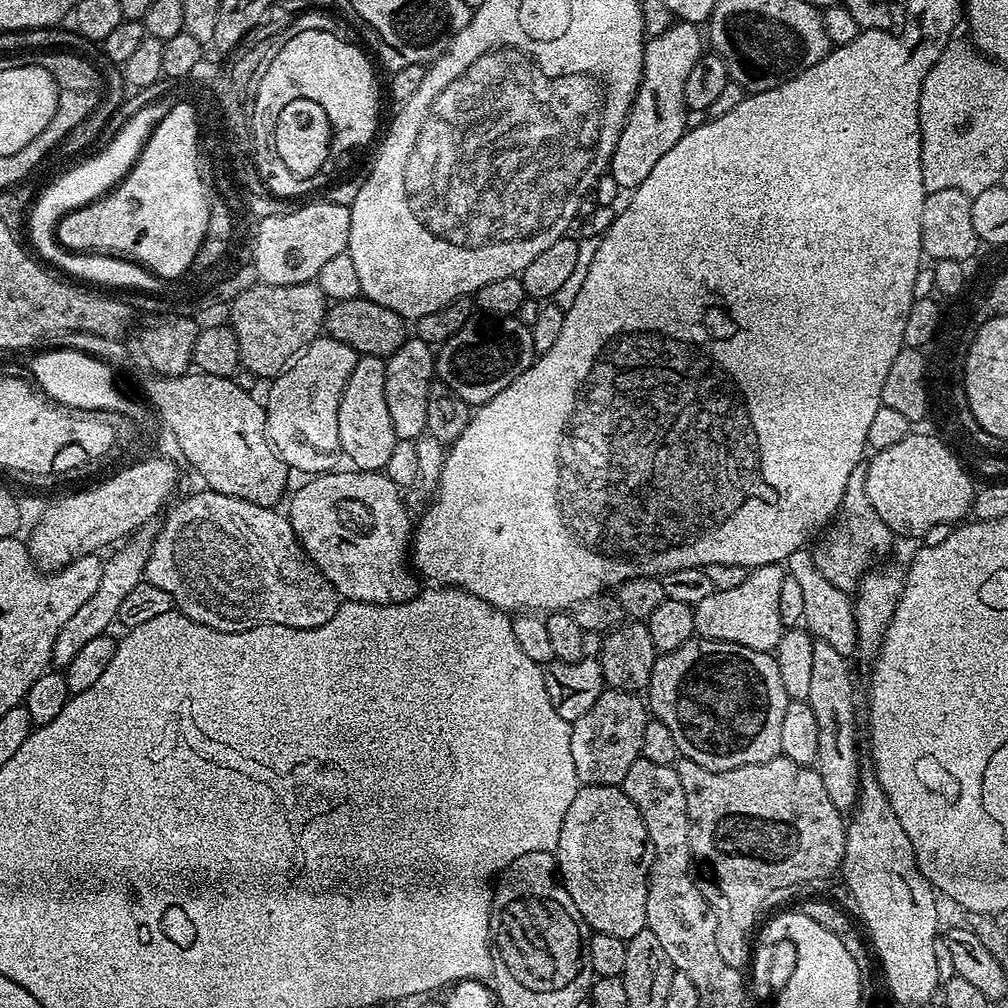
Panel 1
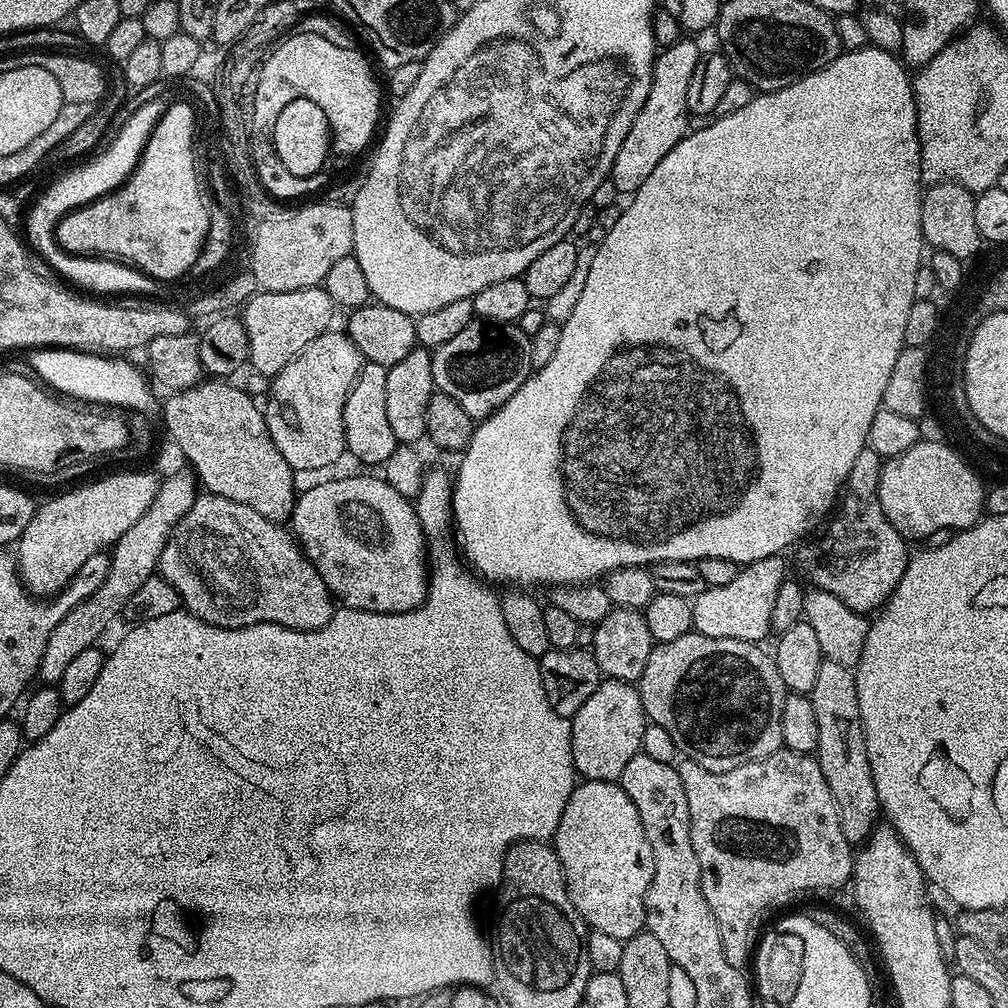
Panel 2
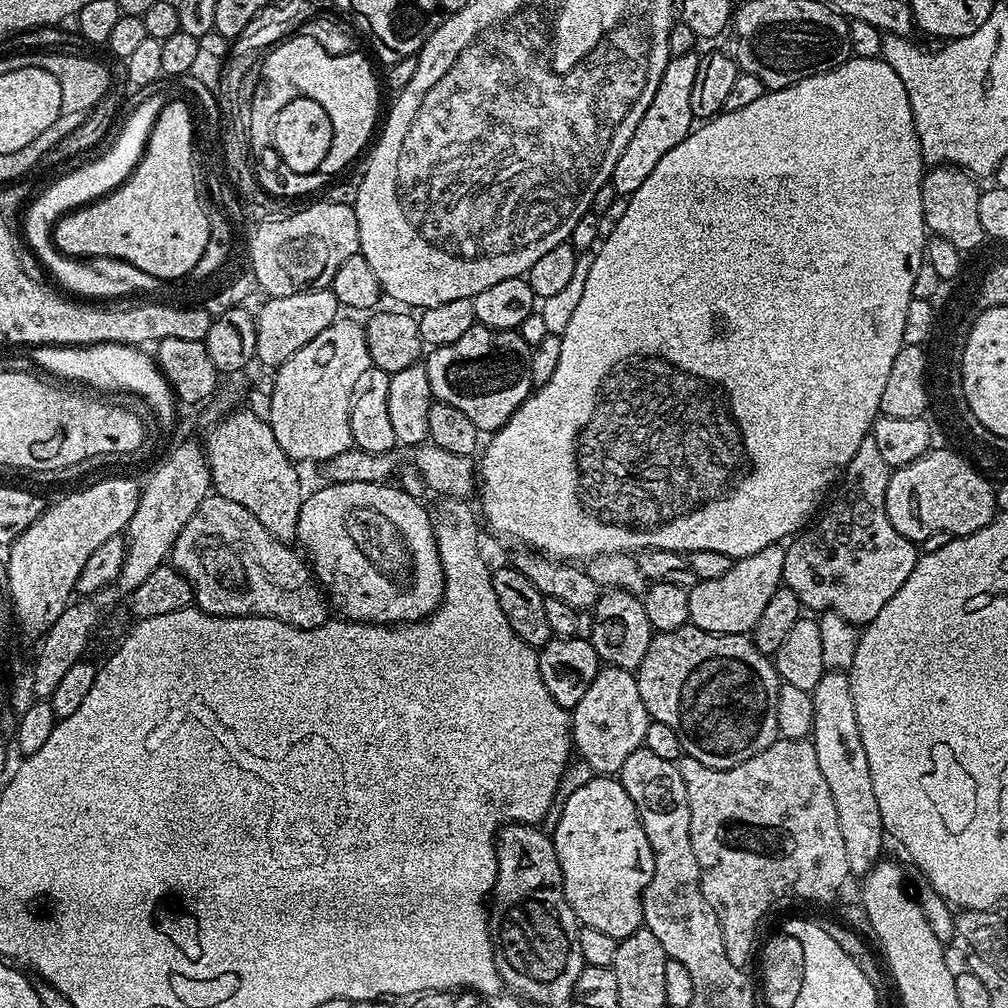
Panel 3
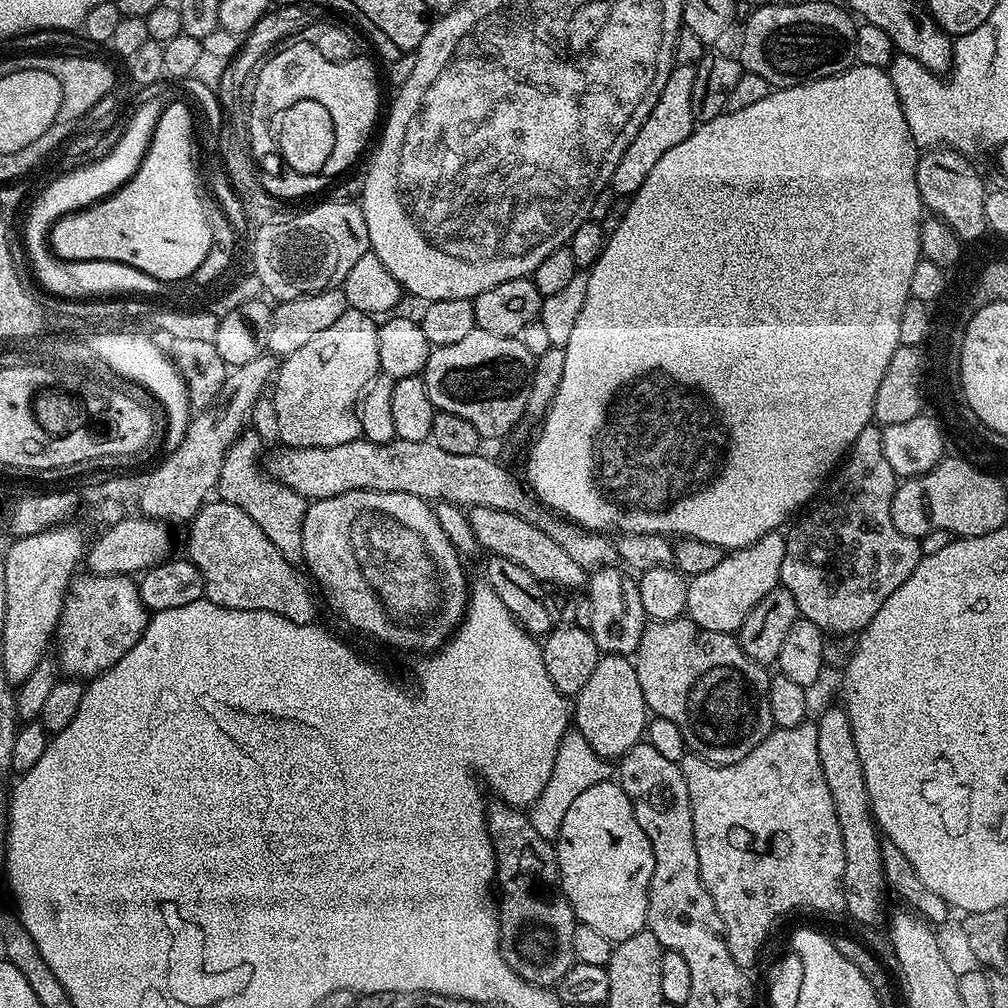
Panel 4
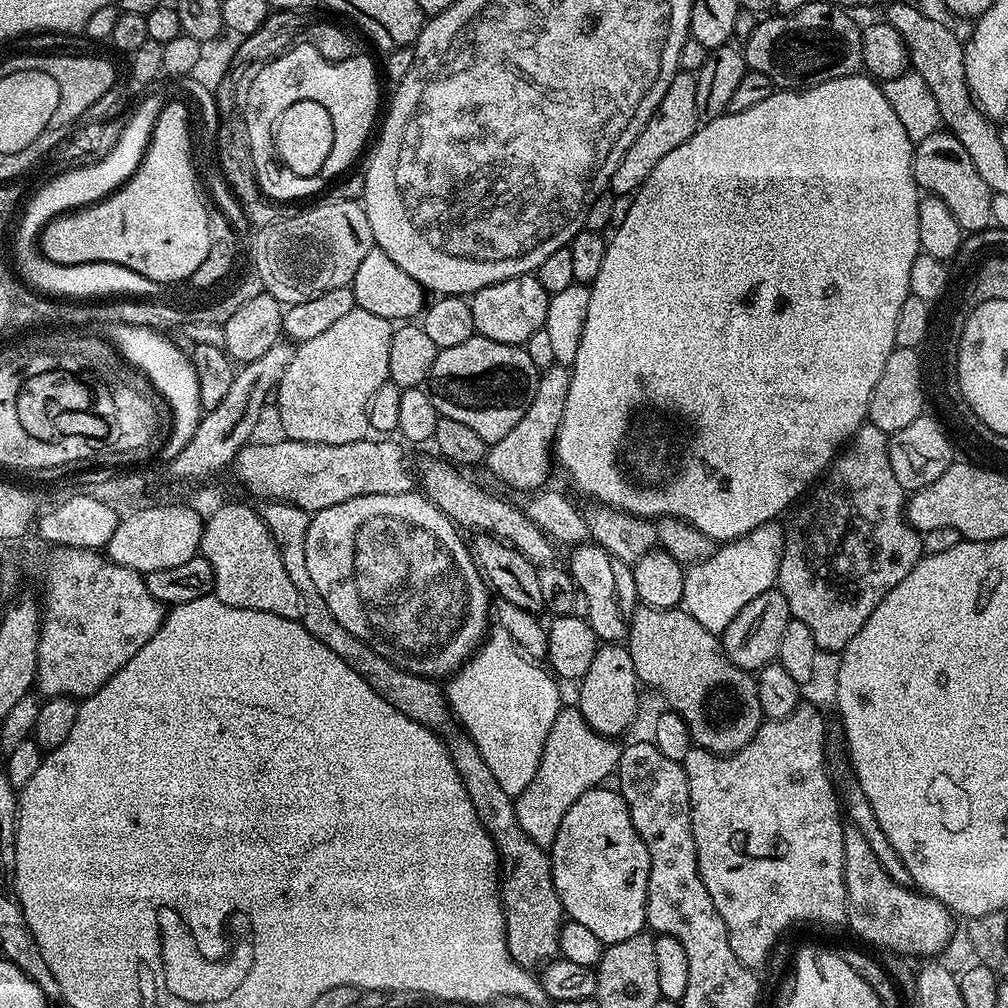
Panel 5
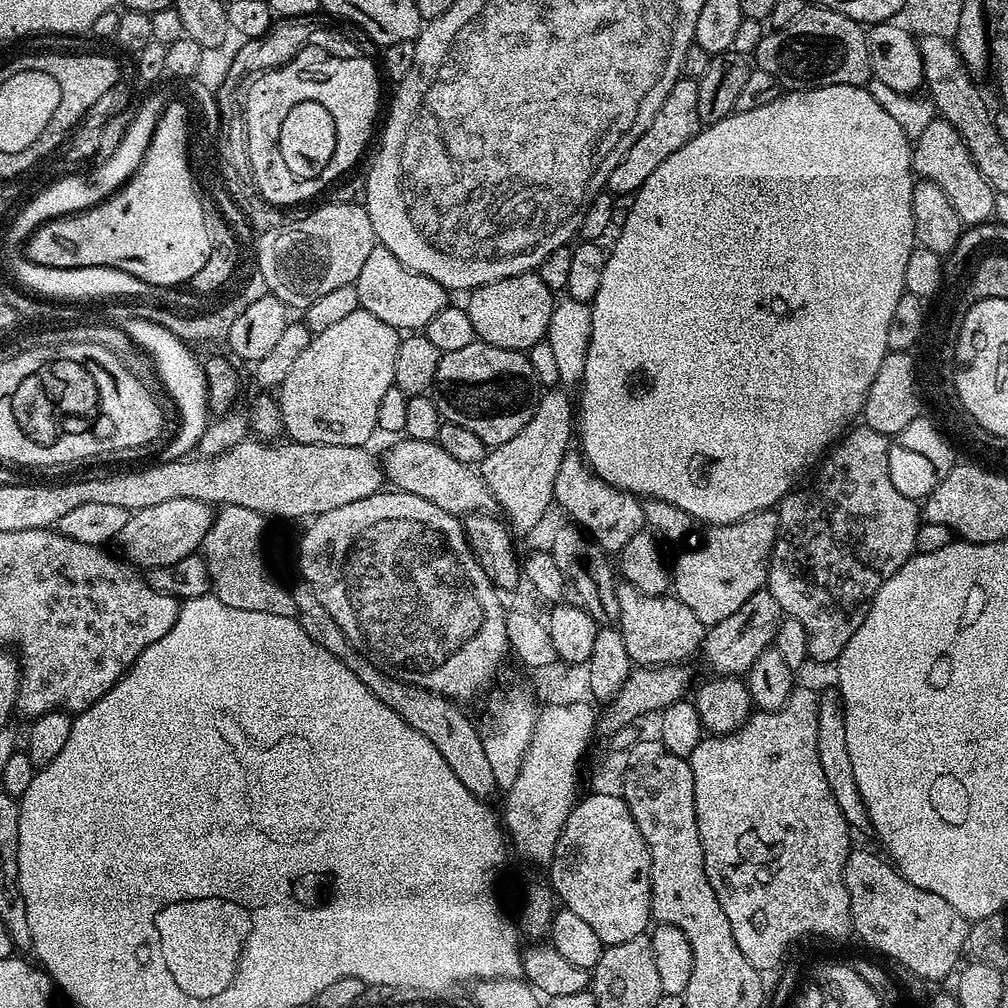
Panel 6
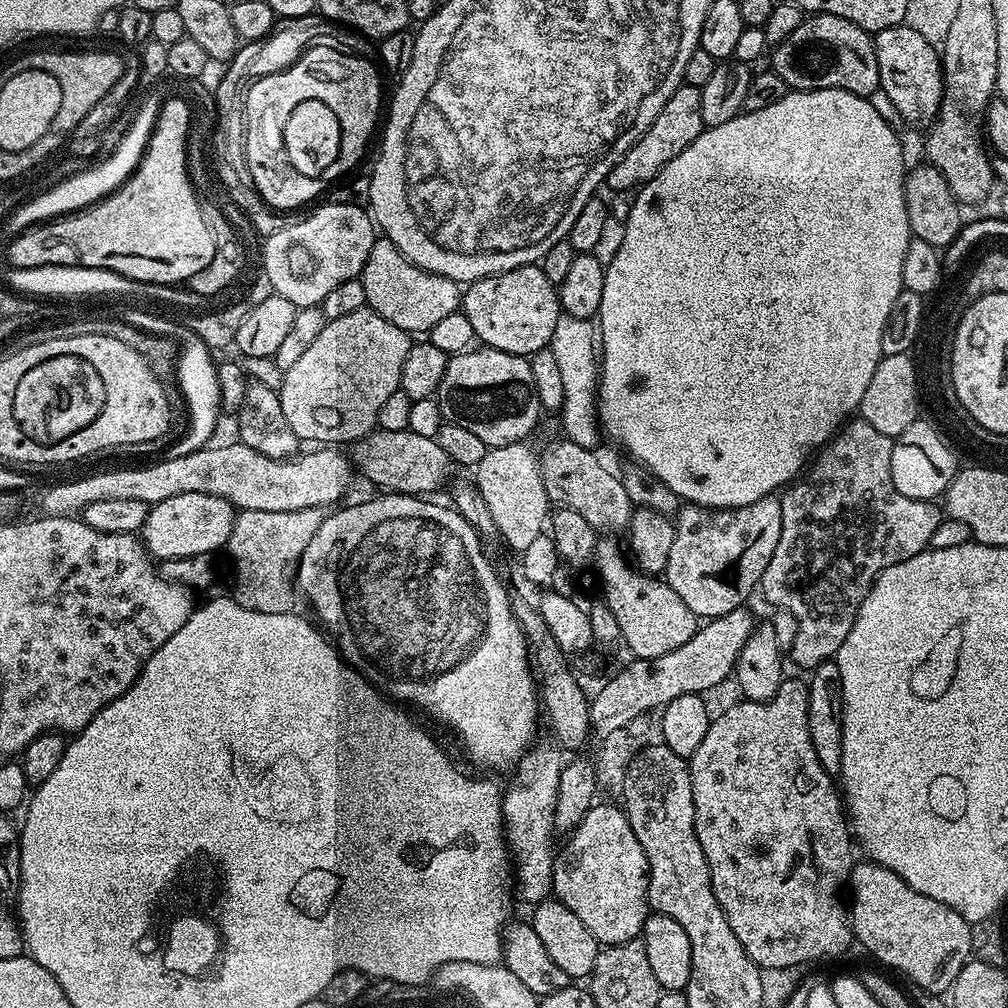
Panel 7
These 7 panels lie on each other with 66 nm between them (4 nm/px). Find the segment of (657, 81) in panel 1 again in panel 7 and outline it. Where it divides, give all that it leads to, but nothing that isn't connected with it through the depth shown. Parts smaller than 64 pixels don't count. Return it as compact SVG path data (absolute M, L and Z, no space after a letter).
M683 83L674 90L674 94L670 94L666 106L662 106L658 118L654 118L642 138L638 138L638 142L630 146L630 150L626 150L623 158L610 170L607 187L610 186L613 193L639 189L646 182L650 182L650 178L654 178L654 174L658 174L658 170L662 170L666 162L678 158L678 154L682 154L682 150L686 150L686 146L694 142L694 138L702 135L704 129L700 89Z

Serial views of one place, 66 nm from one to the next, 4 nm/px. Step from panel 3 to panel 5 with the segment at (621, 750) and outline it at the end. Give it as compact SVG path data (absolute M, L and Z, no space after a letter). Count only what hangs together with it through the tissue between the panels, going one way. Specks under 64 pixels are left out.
M604 642L590 662L584 679L579 681L580 701L578 707L582 718L600 736L619 738L636 720L636 707L640 704L641 685L636 679L634 661L630 659L627 647L620 642Z

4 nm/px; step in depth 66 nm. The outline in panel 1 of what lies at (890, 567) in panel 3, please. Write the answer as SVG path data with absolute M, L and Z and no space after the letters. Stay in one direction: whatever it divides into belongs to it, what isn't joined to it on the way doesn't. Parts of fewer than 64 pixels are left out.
M858 467L854 470L854 474L850 474L850 482L846 482L846 494L842 494L842 502L835 514L834 523L823 533L823 536L825 535L824 541L817 548L811 549L813 560L824 578L832 582L839 590L849 594L855 593L861 578L867 572L887 561L884 559L887 558L888 551L892 548L892 540L894 541L894 533L886 526L886 522L882 522L882 518L878 518L878 510L874 510L874 506L870 506L870 497L866 494L866 474L864 471L863 467Z

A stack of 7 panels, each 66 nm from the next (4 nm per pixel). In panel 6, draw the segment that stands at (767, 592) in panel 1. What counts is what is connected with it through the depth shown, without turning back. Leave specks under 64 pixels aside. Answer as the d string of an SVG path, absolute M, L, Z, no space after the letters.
M775 511L756 512L733 524L718 524L707 529L704 544L684 552L671 569L674 595L706 626L730 618L742 602L765 587L768 563L776 545L780 517Z

